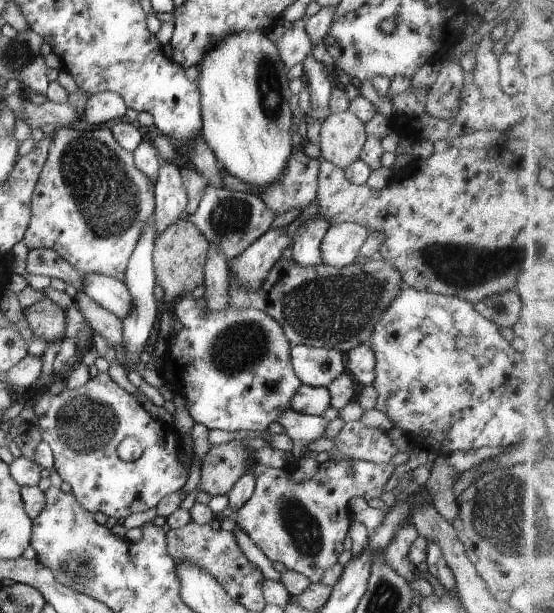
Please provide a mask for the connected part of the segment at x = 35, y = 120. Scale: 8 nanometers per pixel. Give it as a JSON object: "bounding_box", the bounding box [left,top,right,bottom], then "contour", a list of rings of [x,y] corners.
{"bounding_box":[22,94,82,129],"contour":[[[27,94],[23,95],[24,113],[22,119],[30,129],[38,129],[44,125],[54,125],[57,128],[63,128],[78,118],[82,119],[82,112],[70,104],[59,104],[53,101],[35,104],[27,99]]]}

